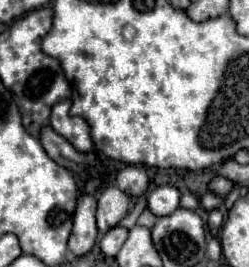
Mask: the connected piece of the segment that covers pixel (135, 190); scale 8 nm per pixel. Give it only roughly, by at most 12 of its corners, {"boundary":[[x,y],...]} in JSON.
{"boundary":[[127,166],[117,174],[117,186],[139,198],[149,188],[143,168]]}

